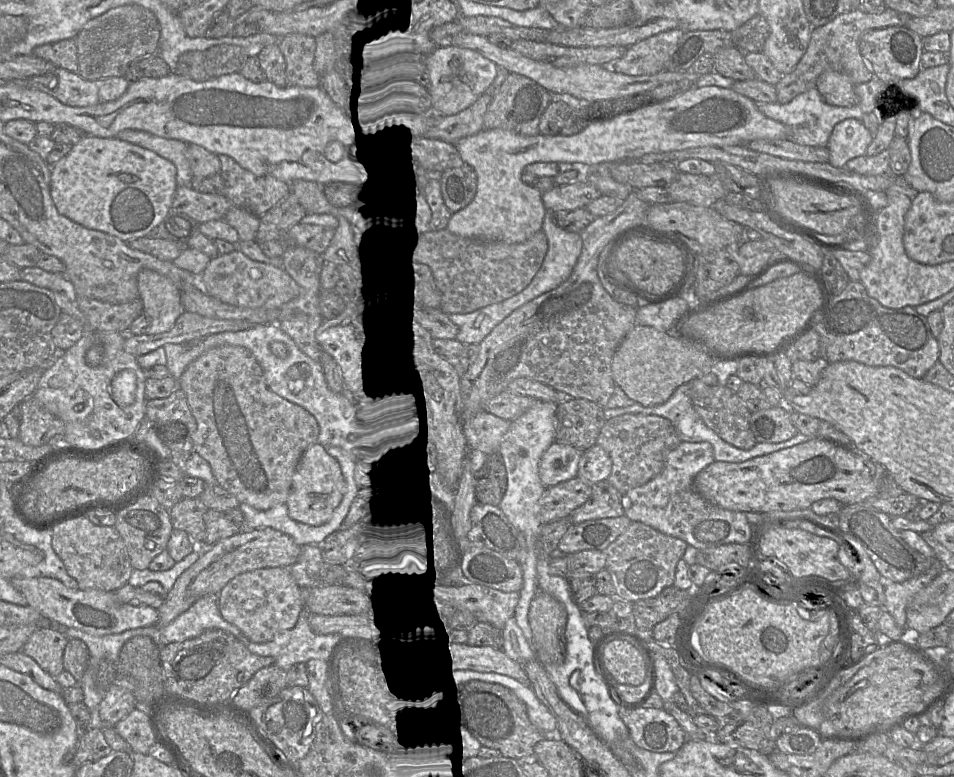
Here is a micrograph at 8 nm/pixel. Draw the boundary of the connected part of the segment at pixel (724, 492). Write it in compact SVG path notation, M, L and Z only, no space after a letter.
M812 437L806 442L744 462L714 461L695 475L693 488L705 500L718 507L745 513L769 514L807 509L813 502L824 498L834 498L842 505L866 501L878 494L880 480L885 471L883 465L874 462L858 449L849 450L829 440Z

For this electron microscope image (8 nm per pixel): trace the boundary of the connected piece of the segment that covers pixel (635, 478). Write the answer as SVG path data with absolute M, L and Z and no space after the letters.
M624 414L605 422L596 440L612 460L608 481L624 495L628 490L641 486L656 475L663 467L665 458L681 440L672 423L661 416Z

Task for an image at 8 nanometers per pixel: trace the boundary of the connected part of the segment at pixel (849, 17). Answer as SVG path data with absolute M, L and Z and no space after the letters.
M858 8L840 14L829 23L814 28L806 52L788 74L784 74L775 84L777 103L784 104L807 90L814 88L816 80L825 71L836 71L846 75L854 84L868 82L874 77L868 63L864 60L859 49L860 36L872 29L889 26L907 26L911 16L891 8L880 13L864 13Z

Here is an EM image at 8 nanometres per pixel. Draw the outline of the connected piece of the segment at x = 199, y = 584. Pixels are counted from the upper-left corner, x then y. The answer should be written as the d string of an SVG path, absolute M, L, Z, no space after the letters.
M273 528L240 532L205 548L200 558L179 576L167 593L163 604L157 610L156 625L169 625L205 595L217 596L233 578L242 573L262 568L290 567L298 560L301 548L291 537Z

